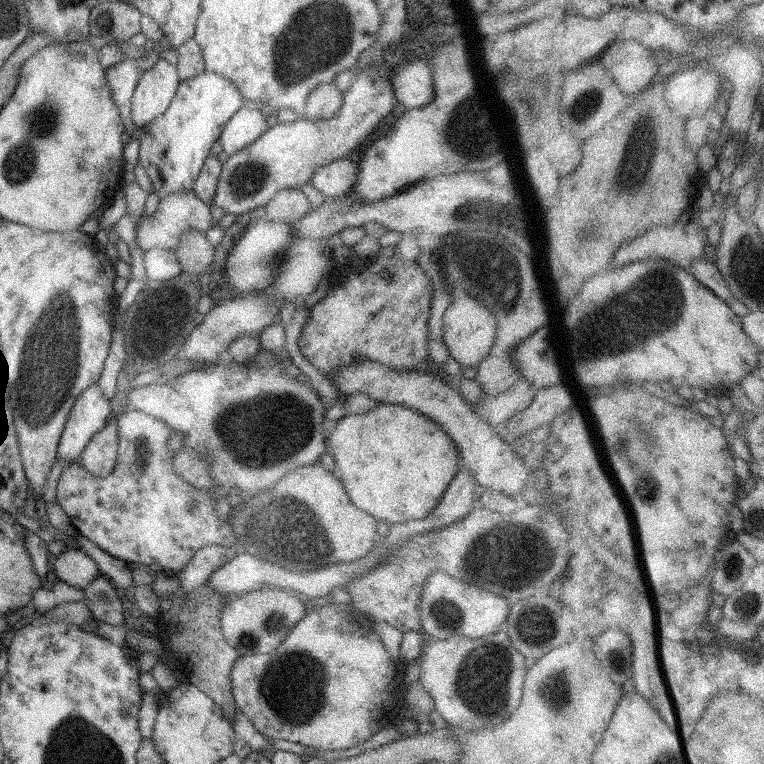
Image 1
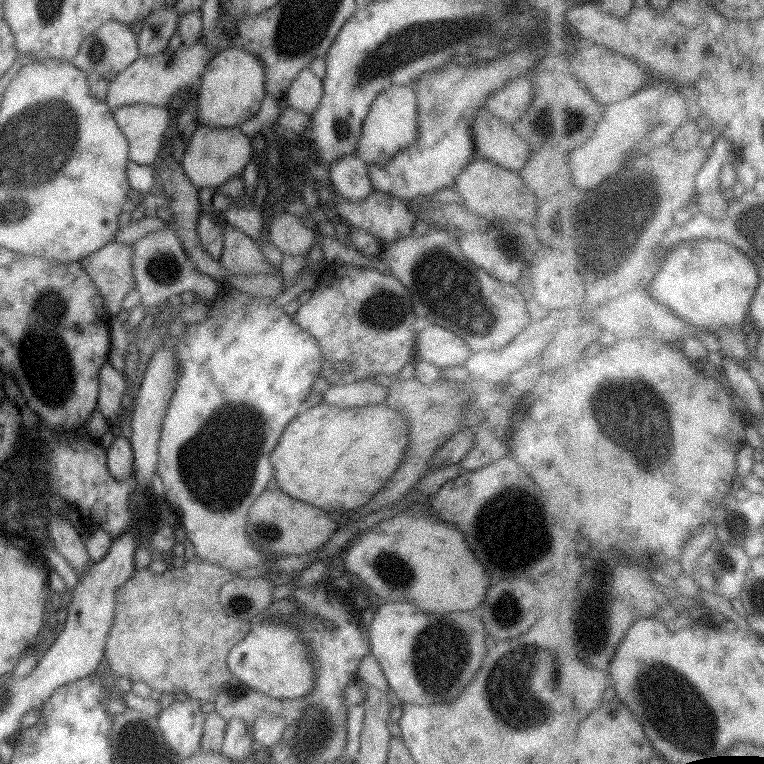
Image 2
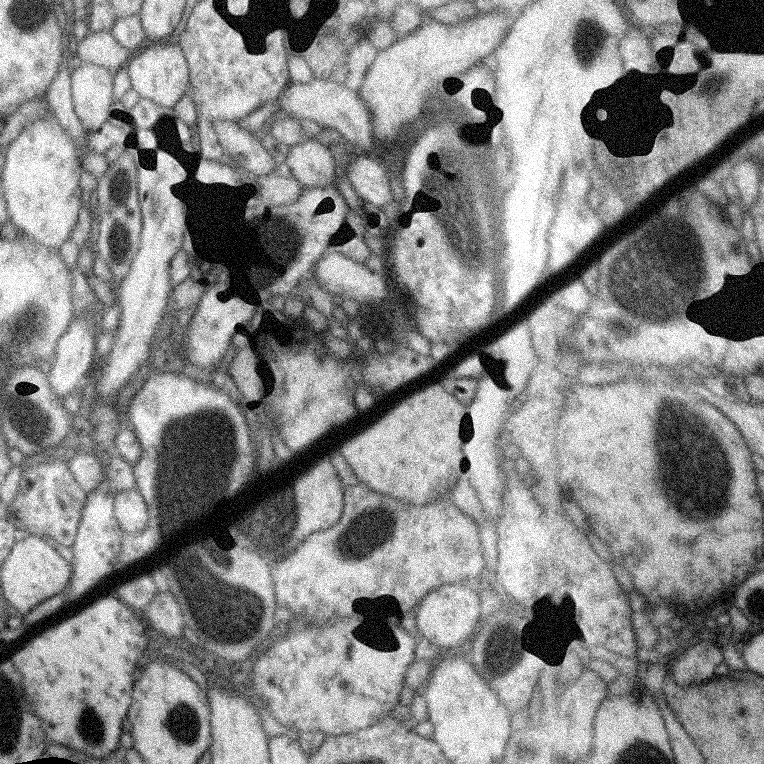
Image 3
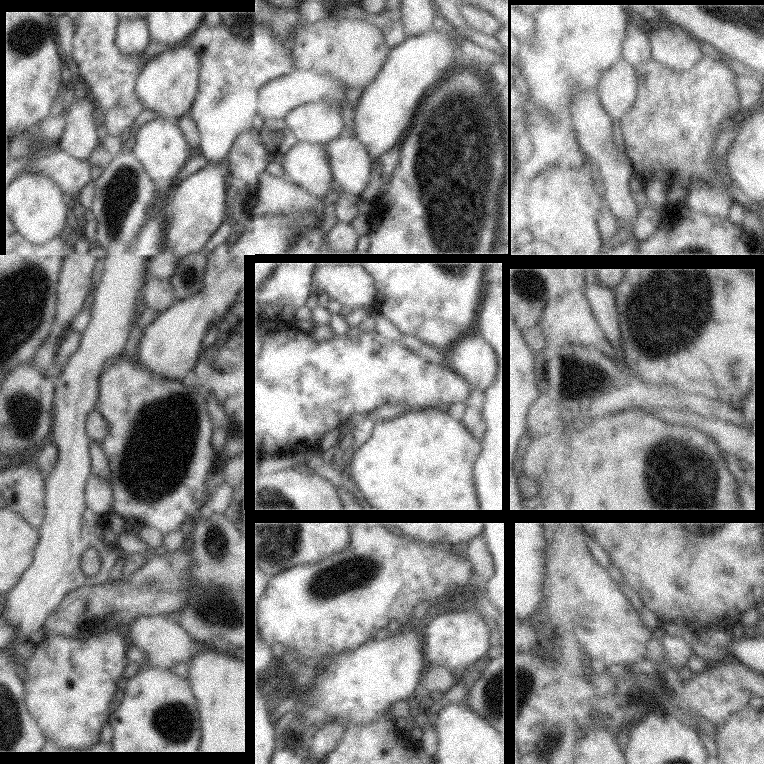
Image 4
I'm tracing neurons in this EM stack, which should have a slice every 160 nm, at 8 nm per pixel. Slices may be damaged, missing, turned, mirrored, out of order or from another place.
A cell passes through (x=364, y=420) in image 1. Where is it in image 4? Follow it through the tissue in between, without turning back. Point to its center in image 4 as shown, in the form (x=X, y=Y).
(x=417, y=469)

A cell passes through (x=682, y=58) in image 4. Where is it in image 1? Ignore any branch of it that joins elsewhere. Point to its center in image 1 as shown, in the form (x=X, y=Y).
(x=635, y=66)

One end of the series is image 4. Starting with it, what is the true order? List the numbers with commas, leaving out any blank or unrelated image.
4, 3, 1, 2

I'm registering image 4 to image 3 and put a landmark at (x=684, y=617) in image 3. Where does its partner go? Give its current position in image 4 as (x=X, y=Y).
(x=704, y=635)

